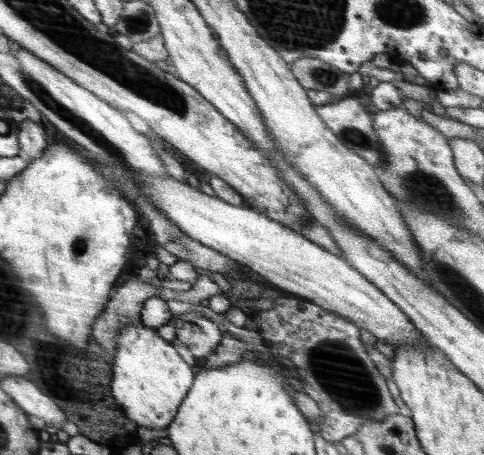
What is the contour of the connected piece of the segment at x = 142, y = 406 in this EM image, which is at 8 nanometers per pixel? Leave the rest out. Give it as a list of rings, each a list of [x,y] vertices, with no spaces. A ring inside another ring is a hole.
[[[140,321],[138,323],[128,323],[126,327],[120,329],[120,332],[122,333],[118,337],[118,352],[116,352],[116,360],[114,360],[112,368],[113,394],[117,402],[124,406],[127,416],[138,422],[140,426],[168,429],[177,420],[182,404],[185,404],[189,393],[193,391],[197,380],[197,372],[194,372],[194,368],[182,358],[182,354],[178,352],[178,348],[174,346],[173,341],[166,340],[158,334],[157,328],[150,327]]]

